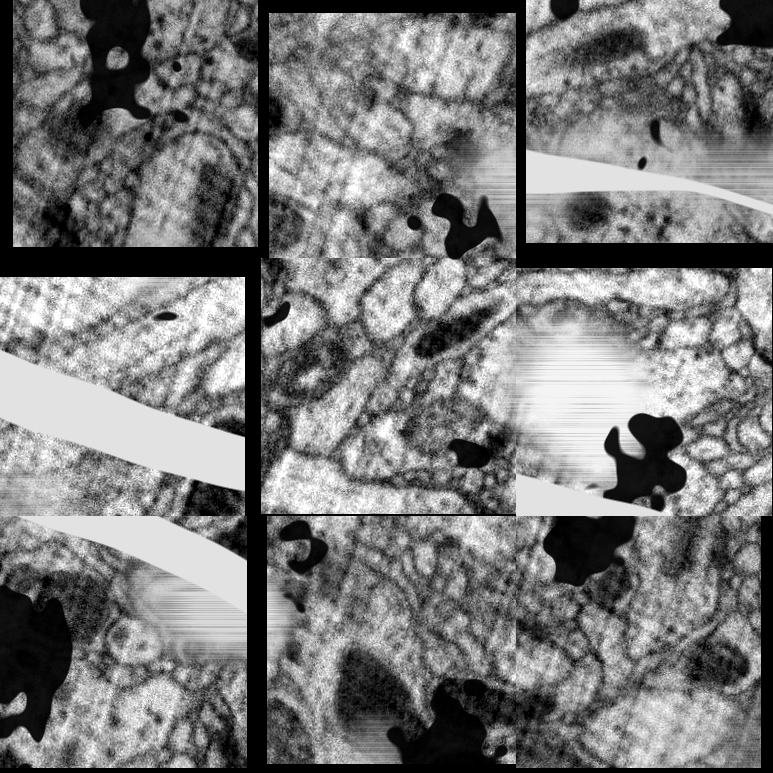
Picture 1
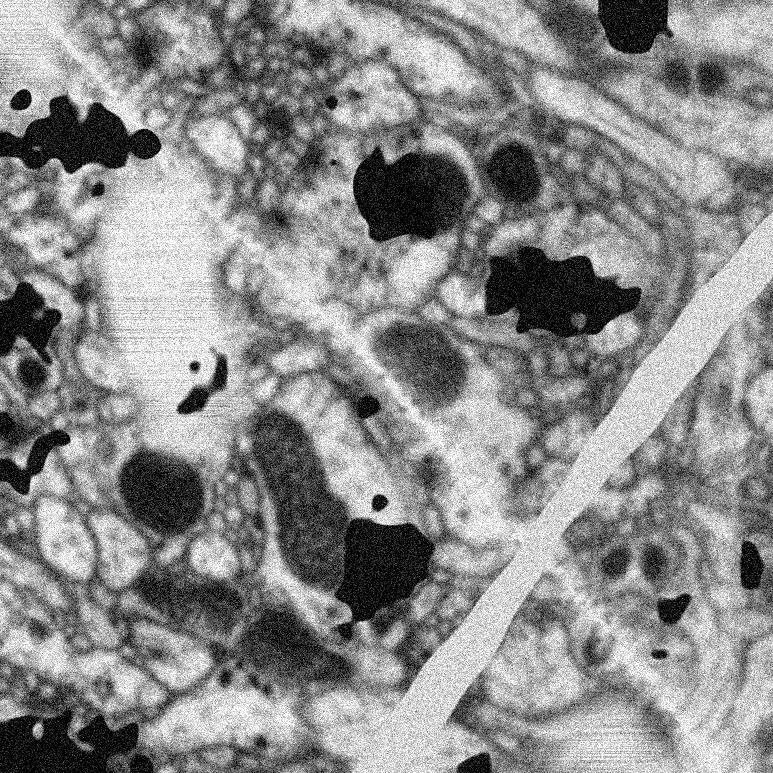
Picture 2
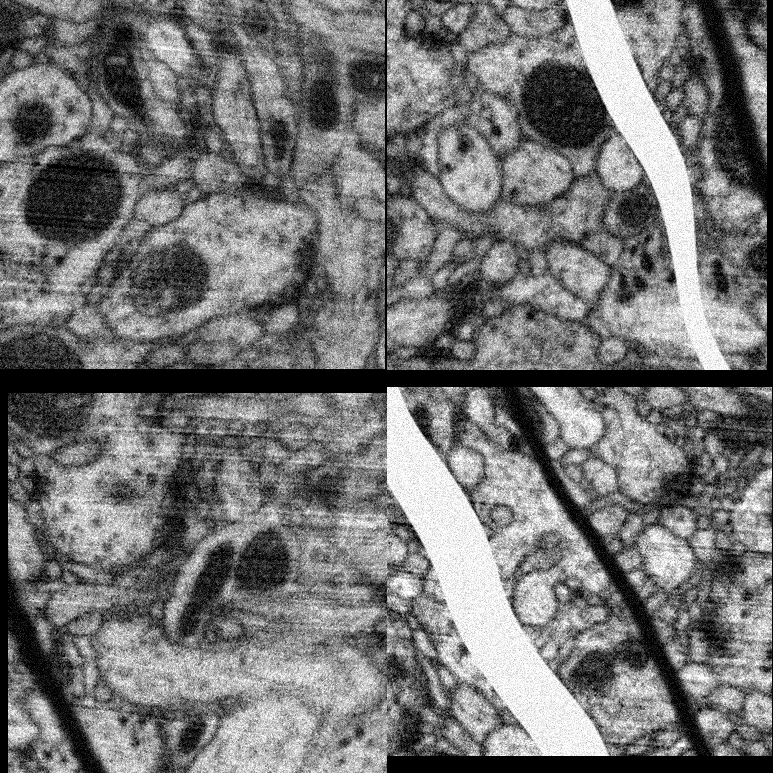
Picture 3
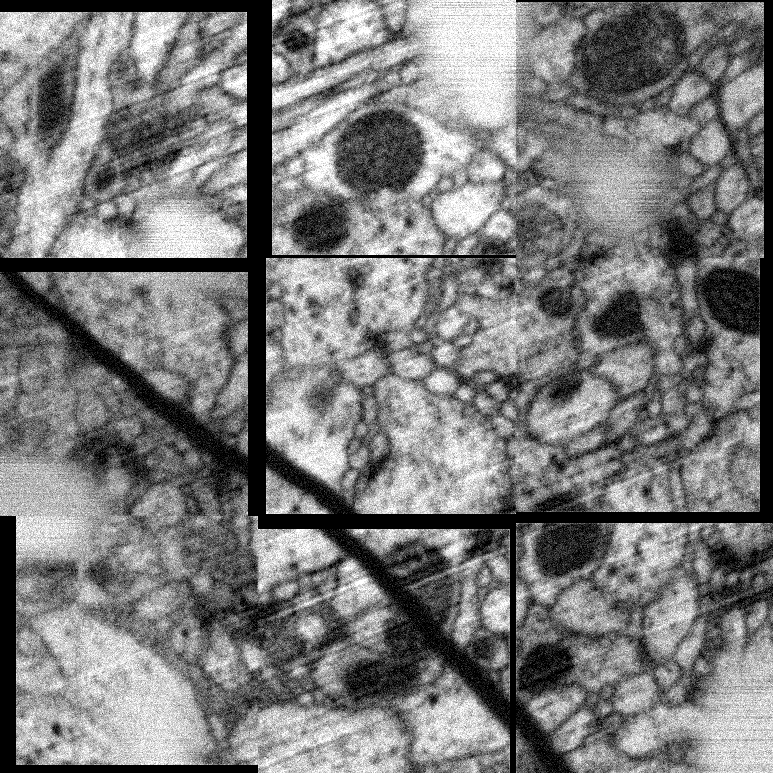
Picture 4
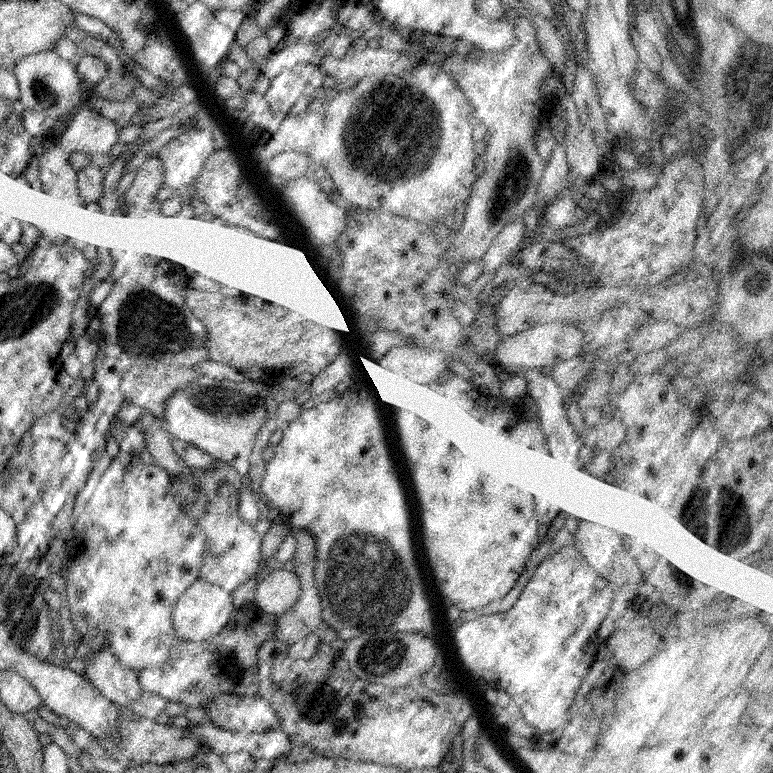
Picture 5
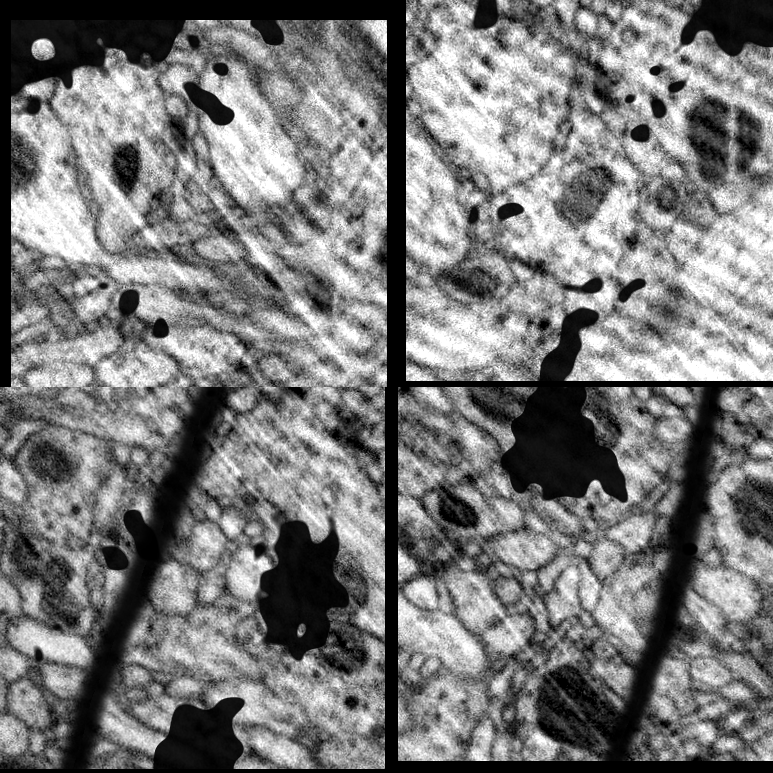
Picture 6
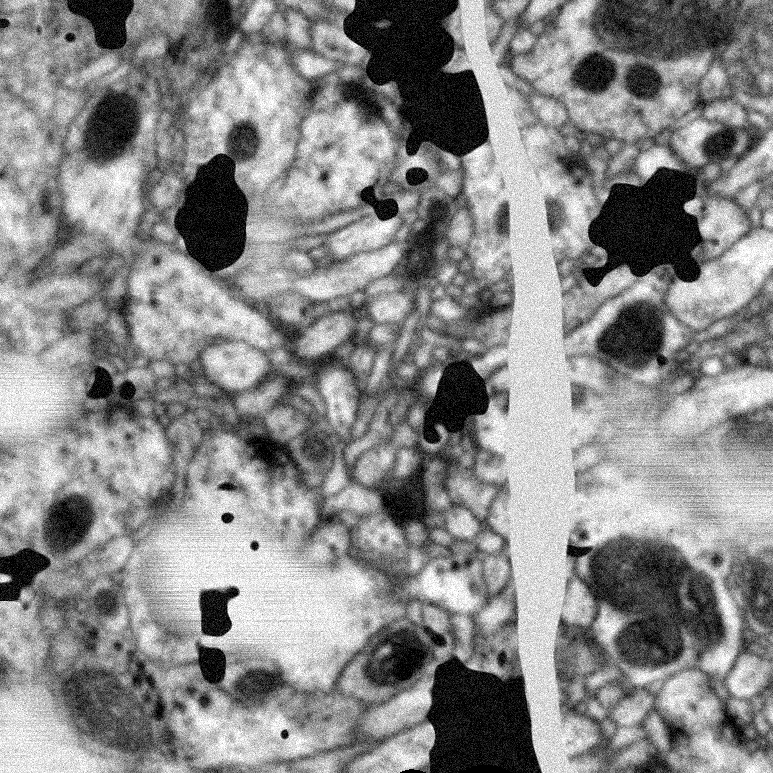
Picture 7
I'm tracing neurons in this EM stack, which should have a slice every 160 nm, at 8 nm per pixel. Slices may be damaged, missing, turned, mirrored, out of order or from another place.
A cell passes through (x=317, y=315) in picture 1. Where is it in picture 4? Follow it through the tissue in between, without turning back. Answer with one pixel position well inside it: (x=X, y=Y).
(x=502, y=610)

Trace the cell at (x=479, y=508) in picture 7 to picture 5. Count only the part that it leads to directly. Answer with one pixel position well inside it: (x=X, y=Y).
(x=344, y=471)

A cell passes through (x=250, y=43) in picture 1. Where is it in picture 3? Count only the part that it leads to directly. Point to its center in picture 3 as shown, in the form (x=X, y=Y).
(x=695, y=681)

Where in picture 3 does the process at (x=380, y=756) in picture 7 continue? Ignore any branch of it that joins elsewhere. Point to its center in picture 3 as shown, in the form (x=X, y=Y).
(x=584, y=275)

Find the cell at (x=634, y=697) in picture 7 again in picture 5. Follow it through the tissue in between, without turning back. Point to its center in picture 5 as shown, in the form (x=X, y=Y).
(x=119, y=686)

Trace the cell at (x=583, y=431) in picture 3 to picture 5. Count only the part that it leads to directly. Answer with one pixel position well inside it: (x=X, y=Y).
(x=206, y=41)

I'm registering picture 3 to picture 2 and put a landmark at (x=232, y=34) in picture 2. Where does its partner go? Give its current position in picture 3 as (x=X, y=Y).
(x=657, y=436)

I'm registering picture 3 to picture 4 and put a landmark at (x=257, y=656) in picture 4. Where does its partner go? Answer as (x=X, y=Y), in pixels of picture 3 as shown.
(x=160, y=681)

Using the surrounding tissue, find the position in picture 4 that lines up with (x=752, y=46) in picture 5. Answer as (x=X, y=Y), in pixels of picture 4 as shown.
(x=0, y=75)

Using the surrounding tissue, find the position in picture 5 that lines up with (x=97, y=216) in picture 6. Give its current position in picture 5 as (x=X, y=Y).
(x=479, y=189)

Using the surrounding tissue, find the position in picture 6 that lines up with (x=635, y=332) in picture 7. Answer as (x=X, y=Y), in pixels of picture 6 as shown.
(x=584, y=717)

